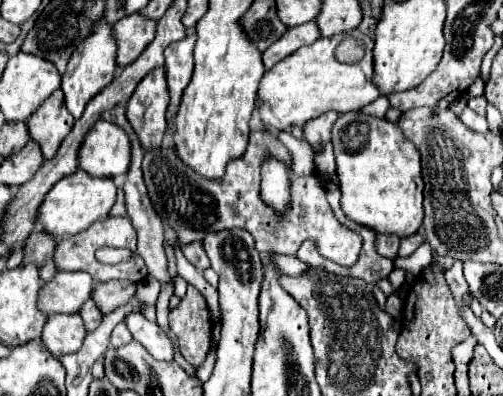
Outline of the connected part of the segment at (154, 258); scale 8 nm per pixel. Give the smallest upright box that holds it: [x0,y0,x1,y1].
[103,106,171,284]

